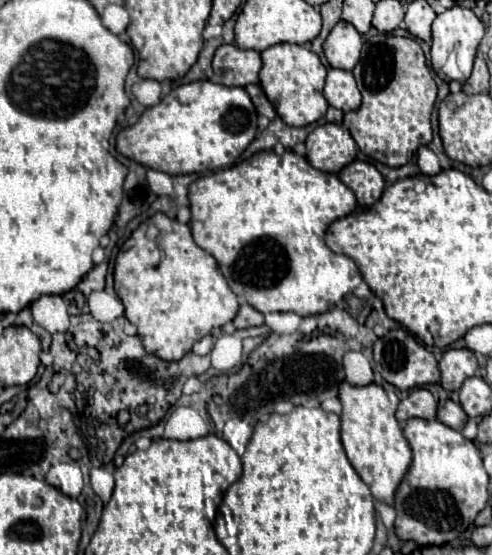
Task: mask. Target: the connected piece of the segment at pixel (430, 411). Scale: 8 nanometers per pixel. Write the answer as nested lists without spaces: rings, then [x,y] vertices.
[[[415,388],[409,392],[409,396],[405,400],[399,402],[397,408],[397,420],[399,424],[407,422],[409,418],[425,418],[431,420],[437,414],[437,400],[433,398],[433,394],[425,388]]]

